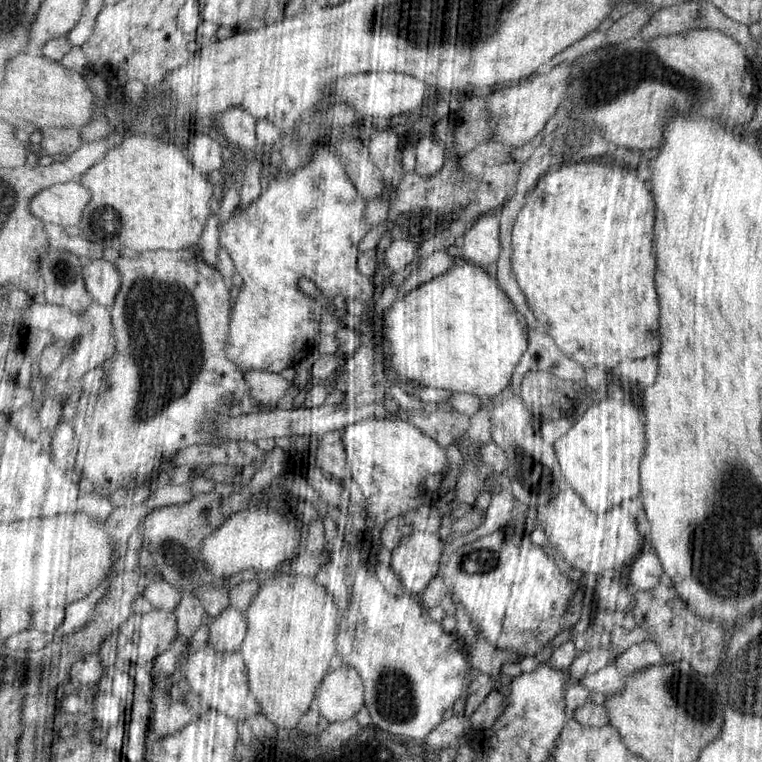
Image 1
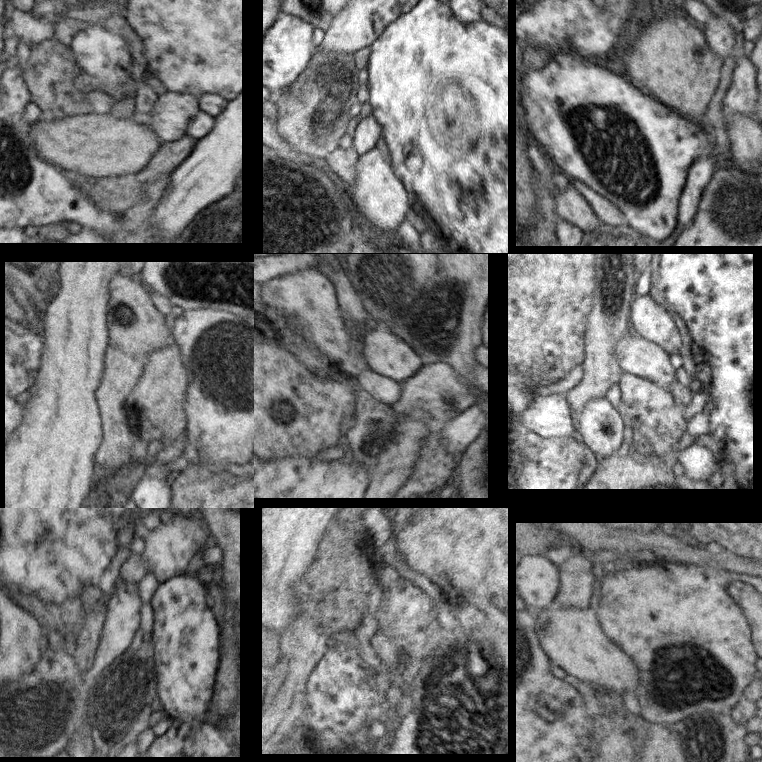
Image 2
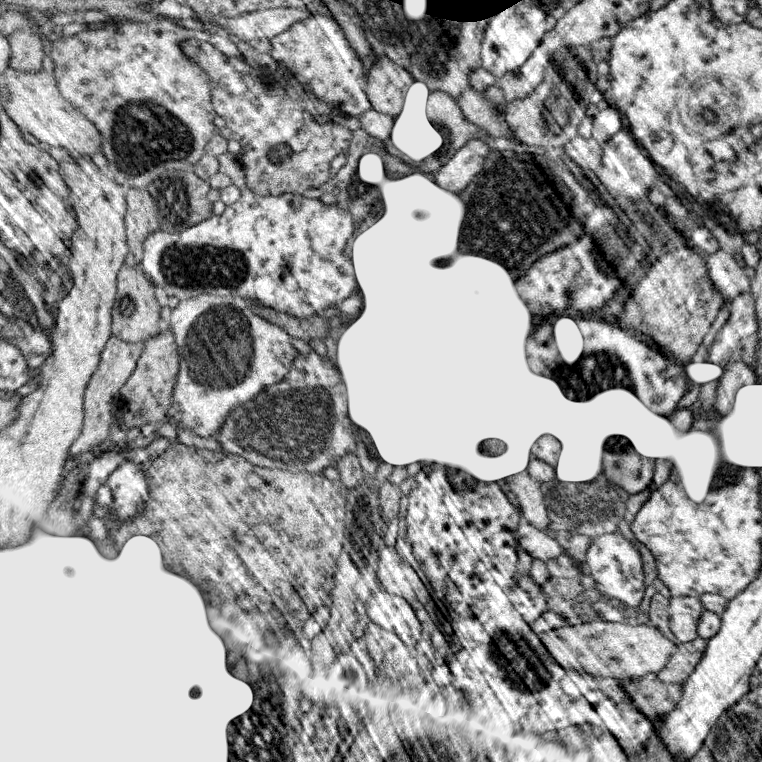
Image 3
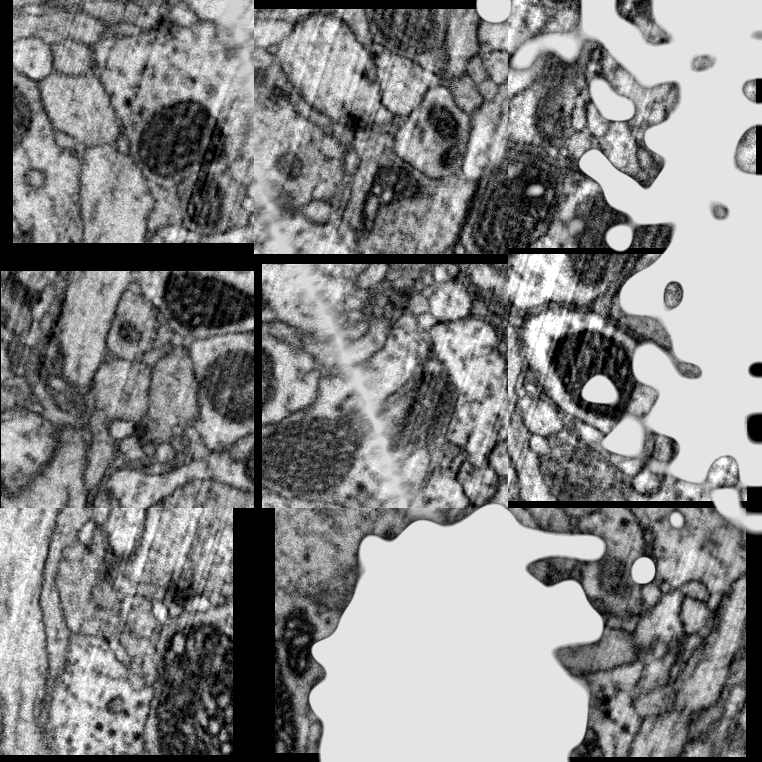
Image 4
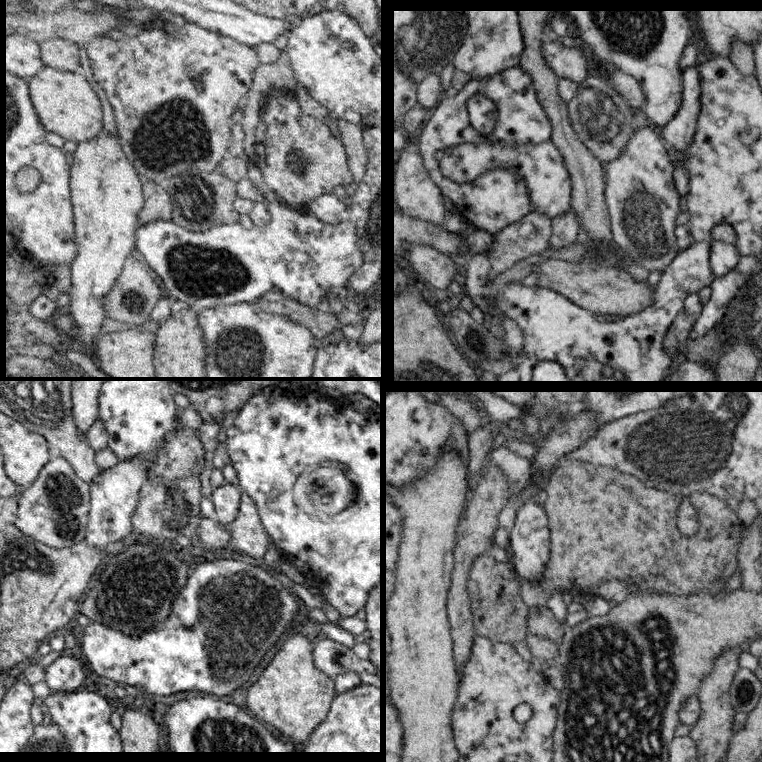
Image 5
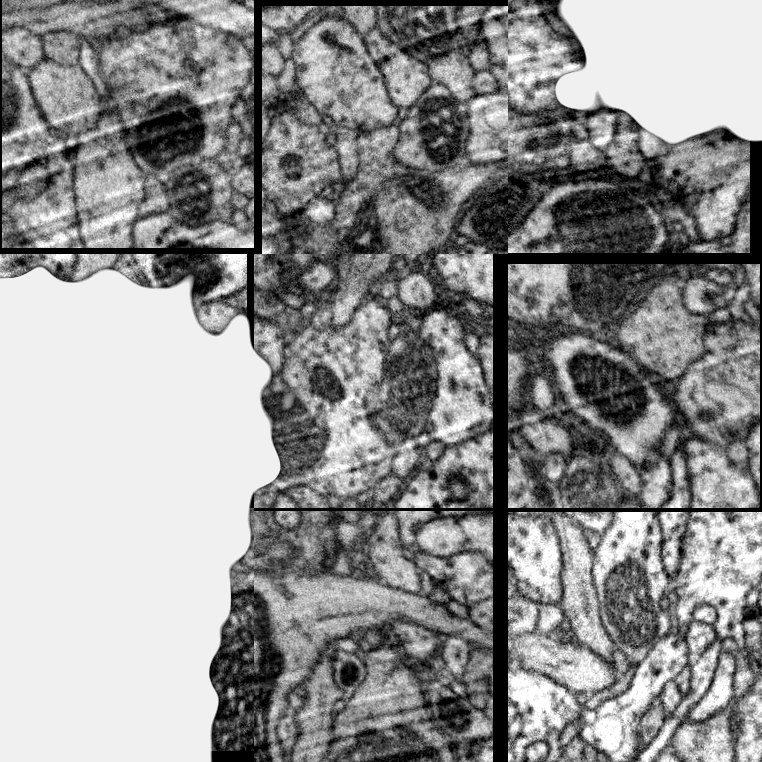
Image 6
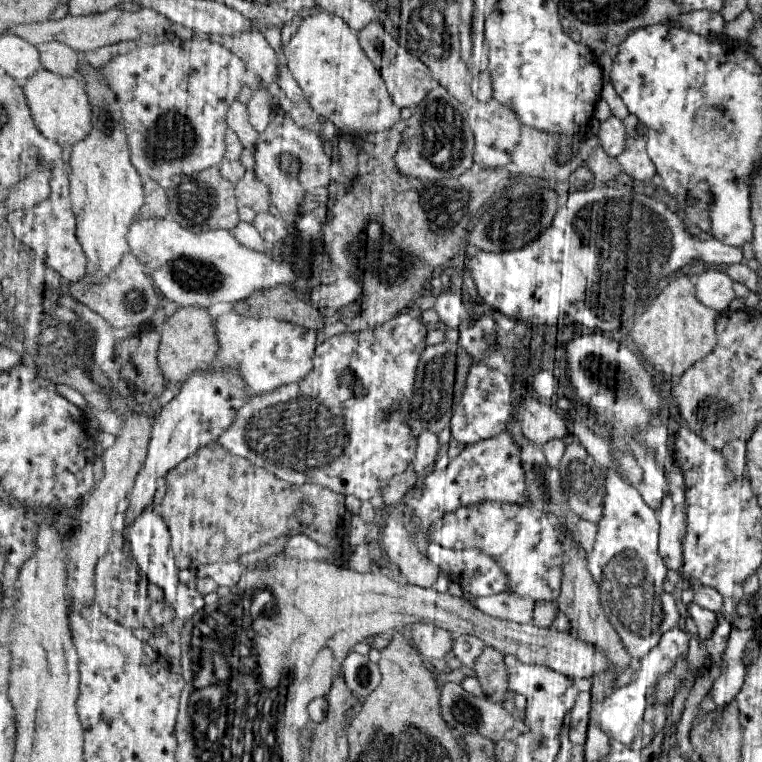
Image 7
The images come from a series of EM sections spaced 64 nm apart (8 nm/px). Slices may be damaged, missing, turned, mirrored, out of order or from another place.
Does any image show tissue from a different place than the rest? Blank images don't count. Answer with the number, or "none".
1

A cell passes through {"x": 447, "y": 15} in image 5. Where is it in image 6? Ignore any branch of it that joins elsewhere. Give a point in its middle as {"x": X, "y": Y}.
{"x": 401, "y": 409}

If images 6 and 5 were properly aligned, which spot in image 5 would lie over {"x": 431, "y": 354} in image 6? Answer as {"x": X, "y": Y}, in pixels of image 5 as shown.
{"x": 74, "y": 734}

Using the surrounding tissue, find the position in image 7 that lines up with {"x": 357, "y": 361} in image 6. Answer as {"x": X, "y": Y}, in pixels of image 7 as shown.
{"x": 385, "y": 368}

